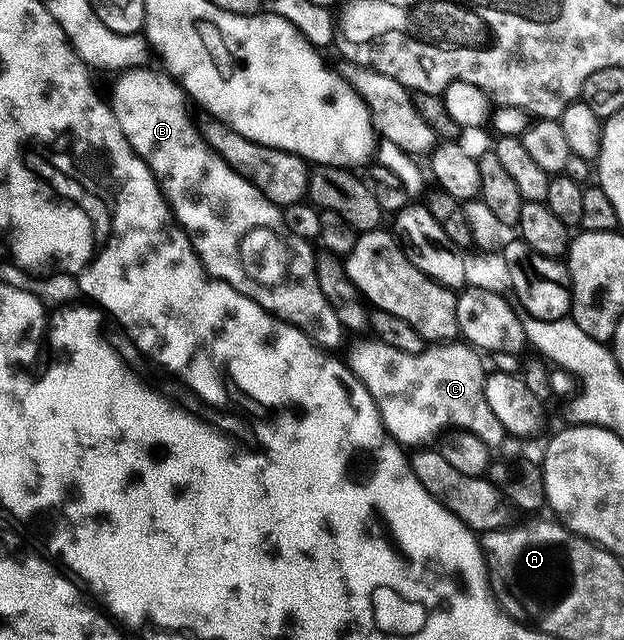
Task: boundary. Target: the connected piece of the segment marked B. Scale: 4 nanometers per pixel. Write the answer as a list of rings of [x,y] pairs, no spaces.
[[[151,69],[122,71],[116,77],[119,79],[111,92],[109,105],[117,116],[117,124],[121,124],[121,132],[125,132],[125,140],[129,140],[133,152],[141,156],[141,160],[151,169],[155,183],[163,189],[175,221],[189,236],[201,264],[215,278],[249,296],[249,300],[265,308],[274,318],[280,318],[305,332],[316,346],[322,346],[328,352],[338,351],[345,331],[341,320],[337,320],[337,312],[329,308],[329,300],[325,300],[321,293],[321,284],[317,284],[317,254],[311,251],[312,243],[301,236],[293,236],[293,232],[285,228],[282,209],[272,204],[252,182],[229,168],[221,156],[211,151],[200,127],[191,123],[191,114],[187,111],[189,99],[183,93],[182,86],[170,74]]]

